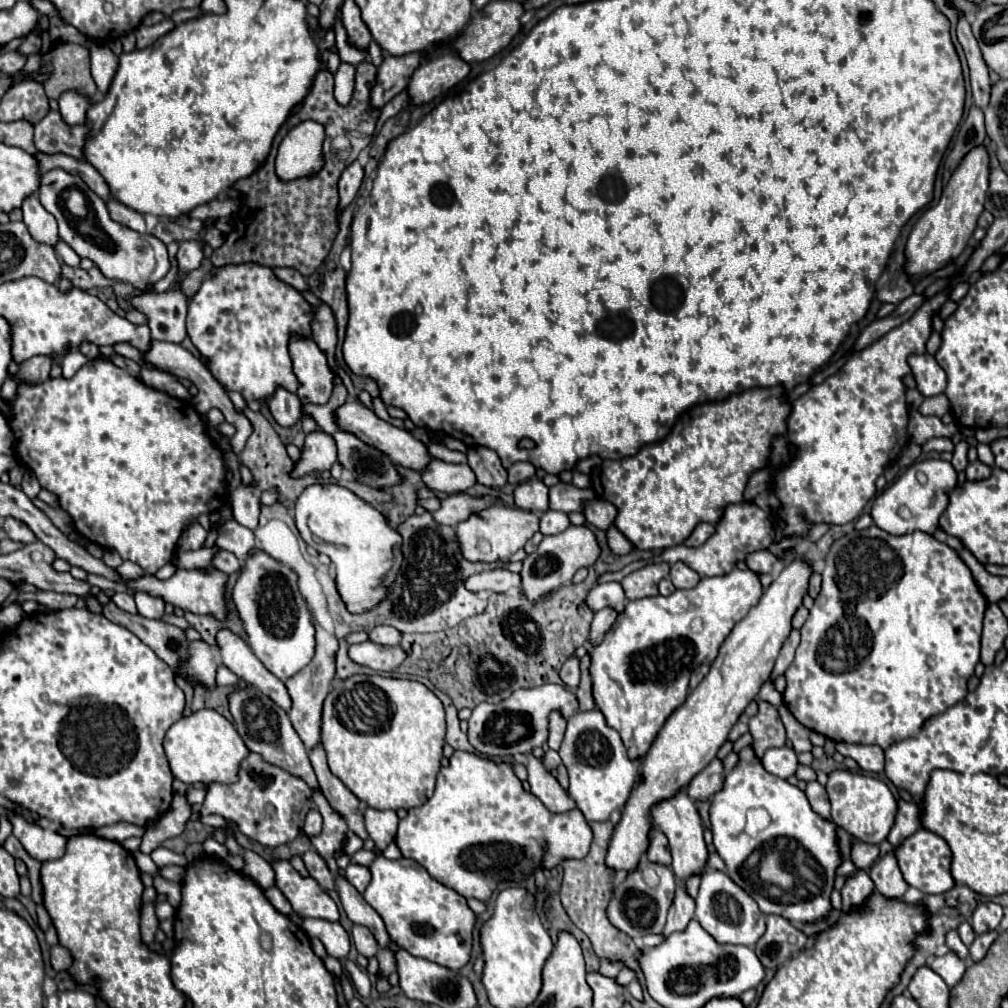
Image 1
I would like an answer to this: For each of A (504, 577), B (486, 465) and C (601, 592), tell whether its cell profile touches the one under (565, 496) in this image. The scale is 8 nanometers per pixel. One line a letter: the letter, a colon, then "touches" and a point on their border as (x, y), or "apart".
A: apart
B: apart
C: apart

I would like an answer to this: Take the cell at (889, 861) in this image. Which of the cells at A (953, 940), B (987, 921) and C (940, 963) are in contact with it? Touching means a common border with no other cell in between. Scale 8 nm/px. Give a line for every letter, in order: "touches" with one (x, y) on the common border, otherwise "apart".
A: apart
B: apart
C: apart

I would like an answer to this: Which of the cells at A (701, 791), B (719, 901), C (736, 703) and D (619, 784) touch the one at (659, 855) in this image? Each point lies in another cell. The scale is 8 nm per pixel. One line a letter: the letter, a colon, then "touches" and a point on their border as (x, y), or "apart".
A: apart
B: apart
C: touches (650, 842)
D: apart

